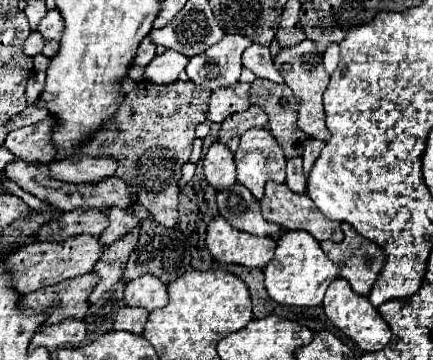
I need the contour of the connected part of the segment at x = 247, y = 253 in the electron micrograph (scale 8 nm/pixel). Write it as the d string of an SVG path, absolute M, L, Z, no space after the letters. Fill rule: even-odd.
M216 216L206 230L206 248L218 262L264 268L274 256L276 242L268 236L240 232L232 228L222 216Z

